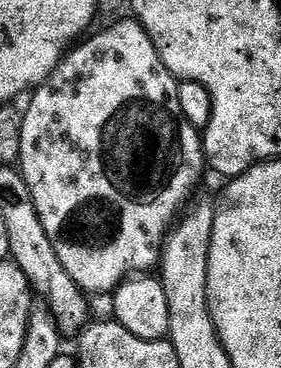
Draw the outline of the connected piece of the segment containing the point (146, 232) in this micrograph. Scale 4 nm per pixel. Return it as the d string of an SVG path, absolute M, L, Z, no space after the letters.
M129 19L129 21L116 21L113 25L106 26L101 33L94 33L87 39L81 40L61 60L55 71L48 76L48 80L31 94L32 102L29 103L28 109L23 110L22 147L18 162L20 176L24 178L26 187L30 191L30 199L50 239L58 263L62 265L73 283L89 294L104 293L107 289L115 290L133 275L147 274L152 268L155 270L161 264L164 242L170 232L170 226L177 220L176 212L191 199L192 192L199 187L200 180L203 179L204 173L206 174L206 158L201 134L183 113L179 105L177 78L173 77L171 71L162 63L144 26L135 19Z

